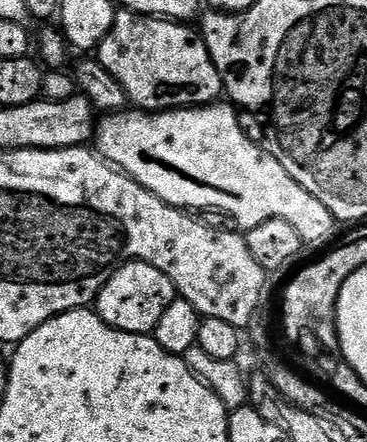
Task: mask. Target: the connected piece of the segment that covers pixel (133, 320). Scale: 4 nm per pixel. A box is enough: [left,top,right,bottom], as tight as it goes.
[96,261,176,335]

